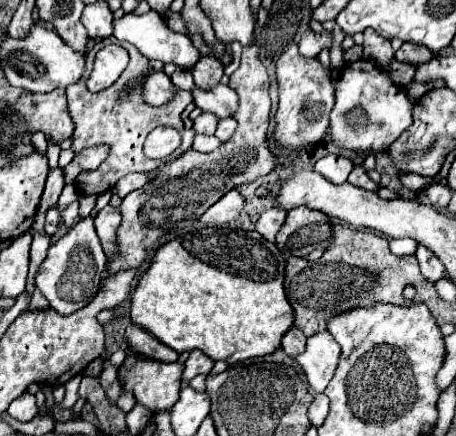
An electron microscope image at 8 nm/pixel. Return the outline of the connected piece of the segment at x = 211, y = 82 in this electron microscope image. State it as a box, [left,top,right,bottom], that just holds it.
[191,58,223,88]

